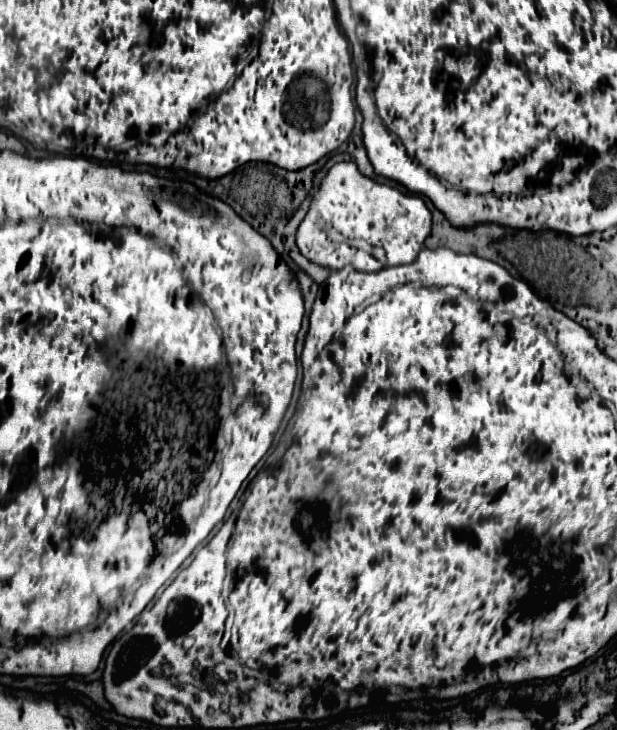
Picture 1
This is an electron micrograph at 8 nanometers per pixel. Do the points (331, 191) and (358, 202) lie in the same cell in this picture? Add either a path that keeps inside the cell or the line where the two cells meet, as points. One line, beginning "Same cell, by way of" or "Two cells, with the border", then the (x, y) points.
Same cell, by way of (351, 193)

